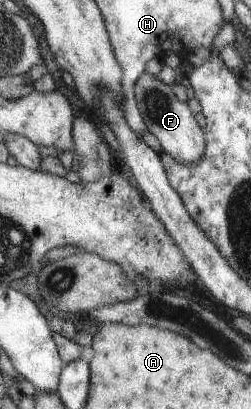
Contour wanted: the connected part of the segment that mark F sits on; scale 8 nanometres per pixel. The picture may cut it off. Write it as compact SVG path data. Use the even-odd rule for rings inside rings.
M143 71L135 83L135 95L147 131L156 137L163 153L181 164L191 165L198 162L205 147L202 129L193 120L193 113L186 102L175 98L172 86L161 82L155 74Z

